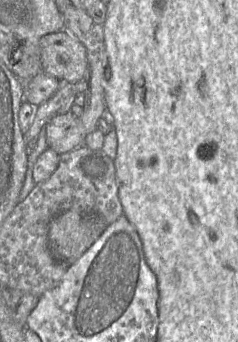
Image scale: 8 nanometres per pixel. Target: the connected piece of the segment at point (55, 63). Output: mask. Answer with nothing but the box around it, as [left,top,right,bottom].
[40,29,88,83]

